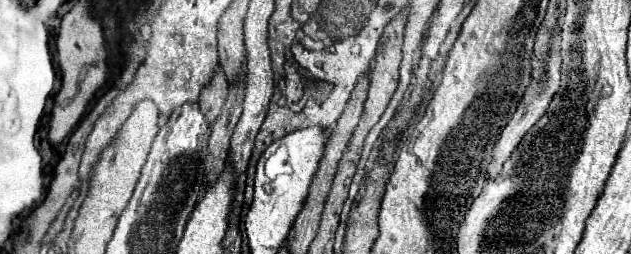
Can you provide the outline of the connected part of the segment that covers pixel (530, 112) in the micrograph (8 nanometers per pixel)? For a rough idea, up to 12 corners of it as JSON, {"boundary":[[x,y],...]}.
{"boundary":[[560,34],[552,40],[546,80],[534,78],[494,146],[488,180],[498,176],[524,132],[560,86]]}

